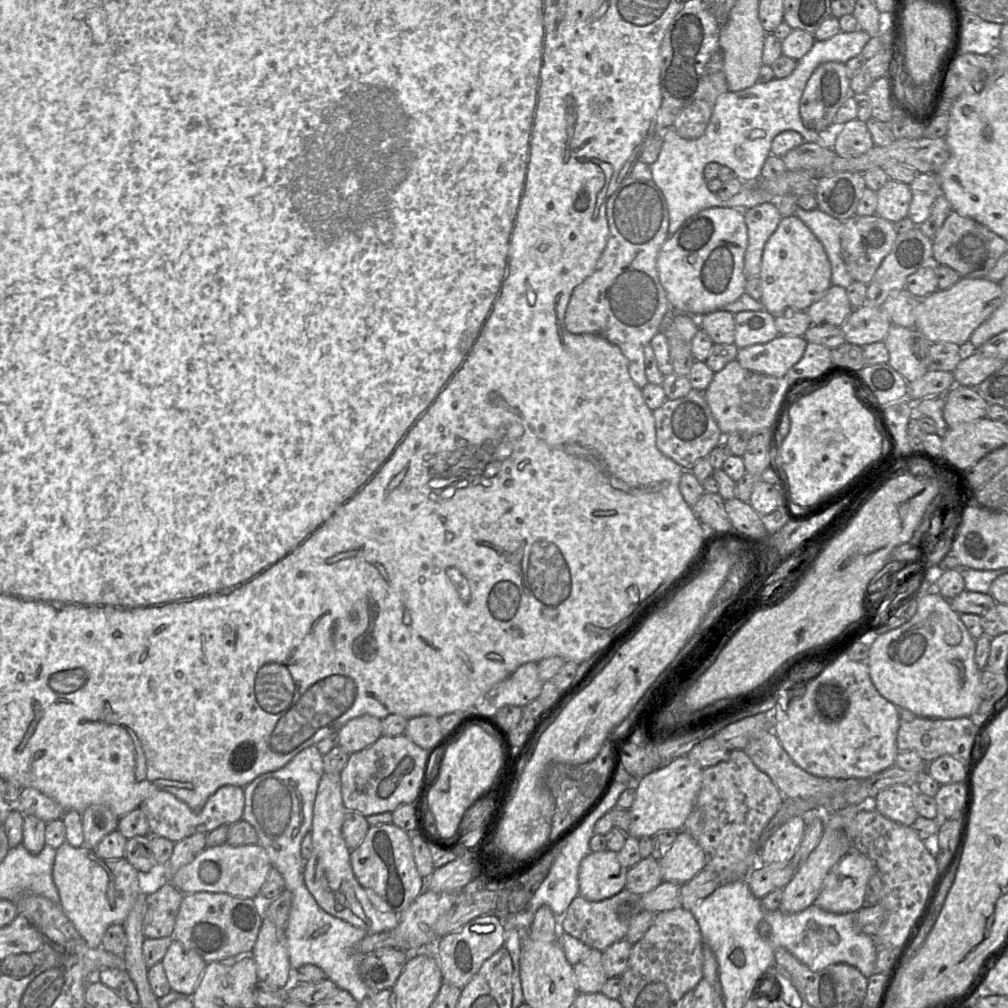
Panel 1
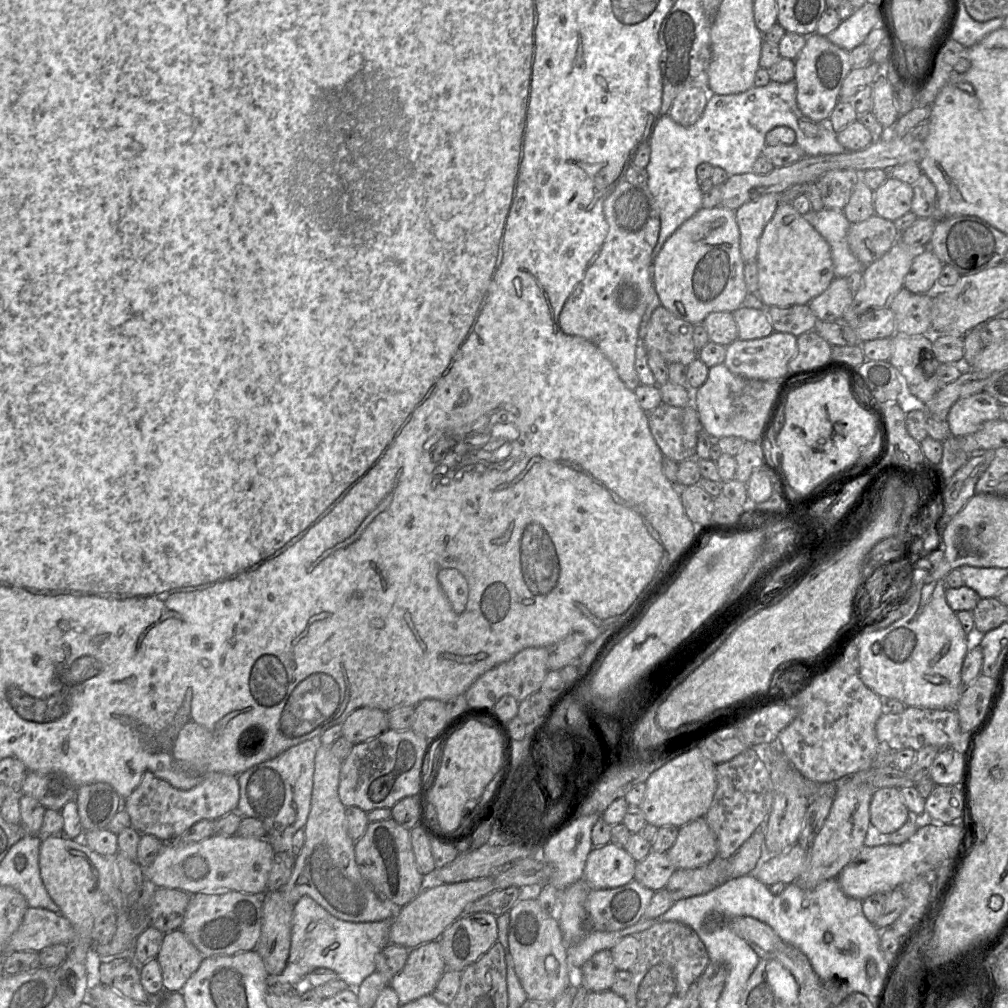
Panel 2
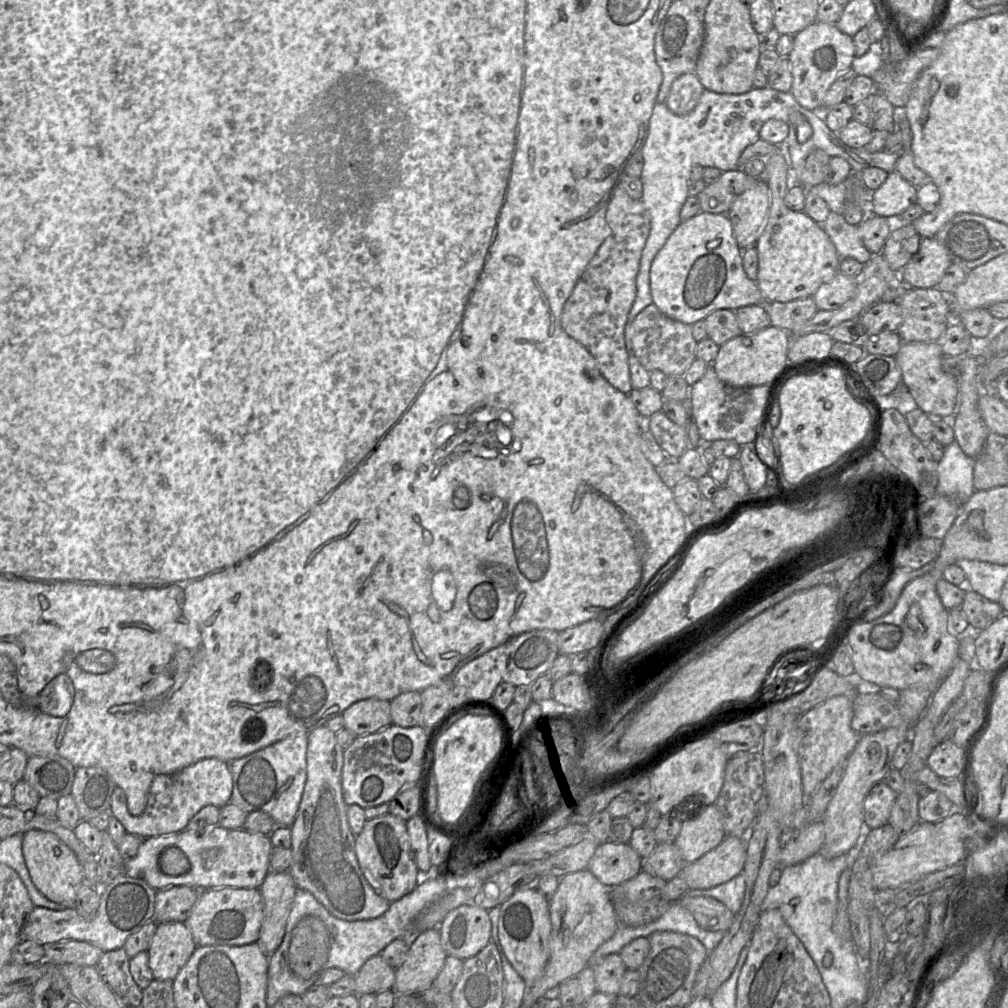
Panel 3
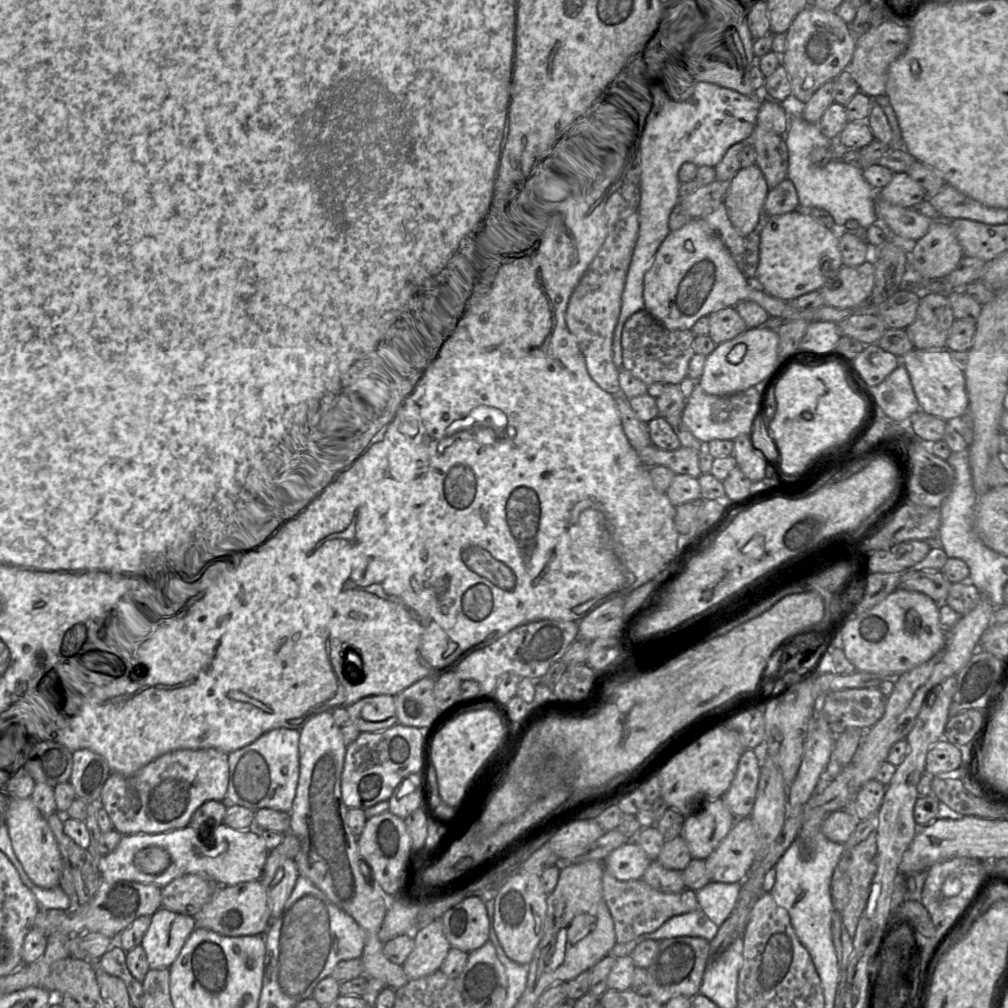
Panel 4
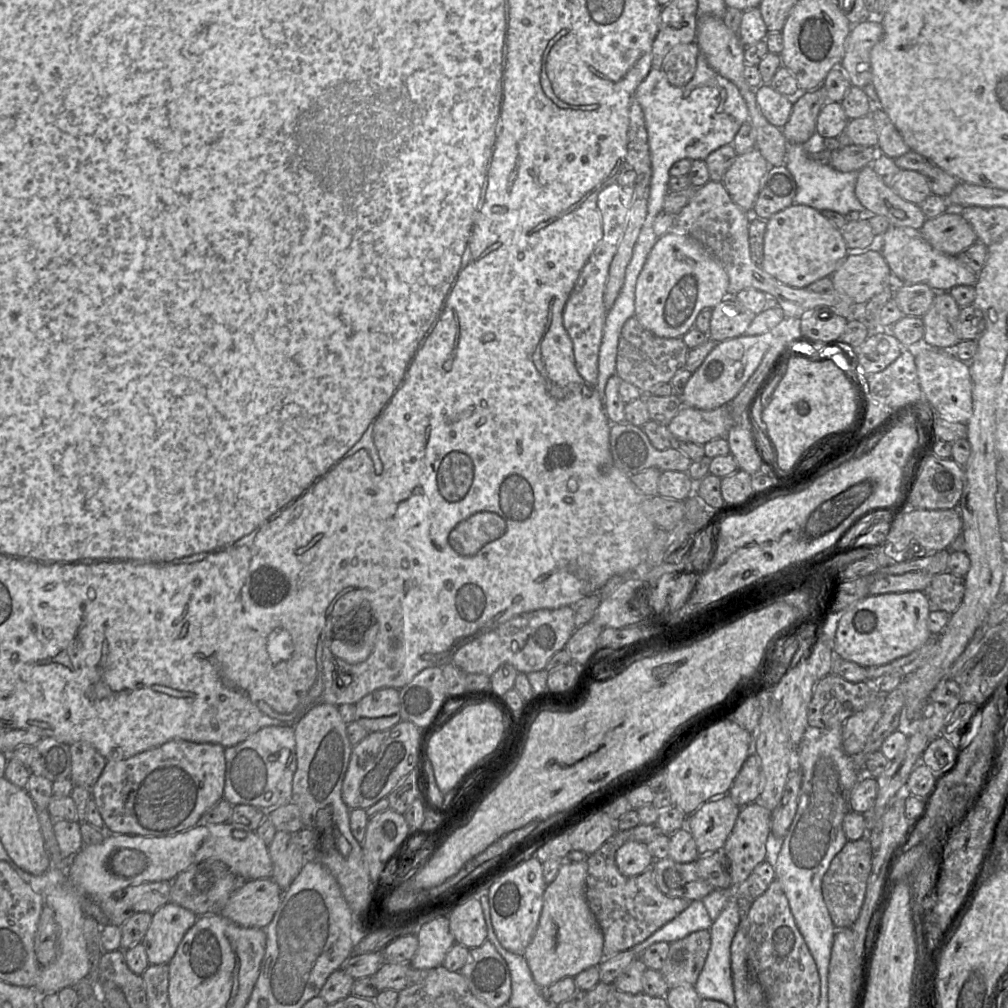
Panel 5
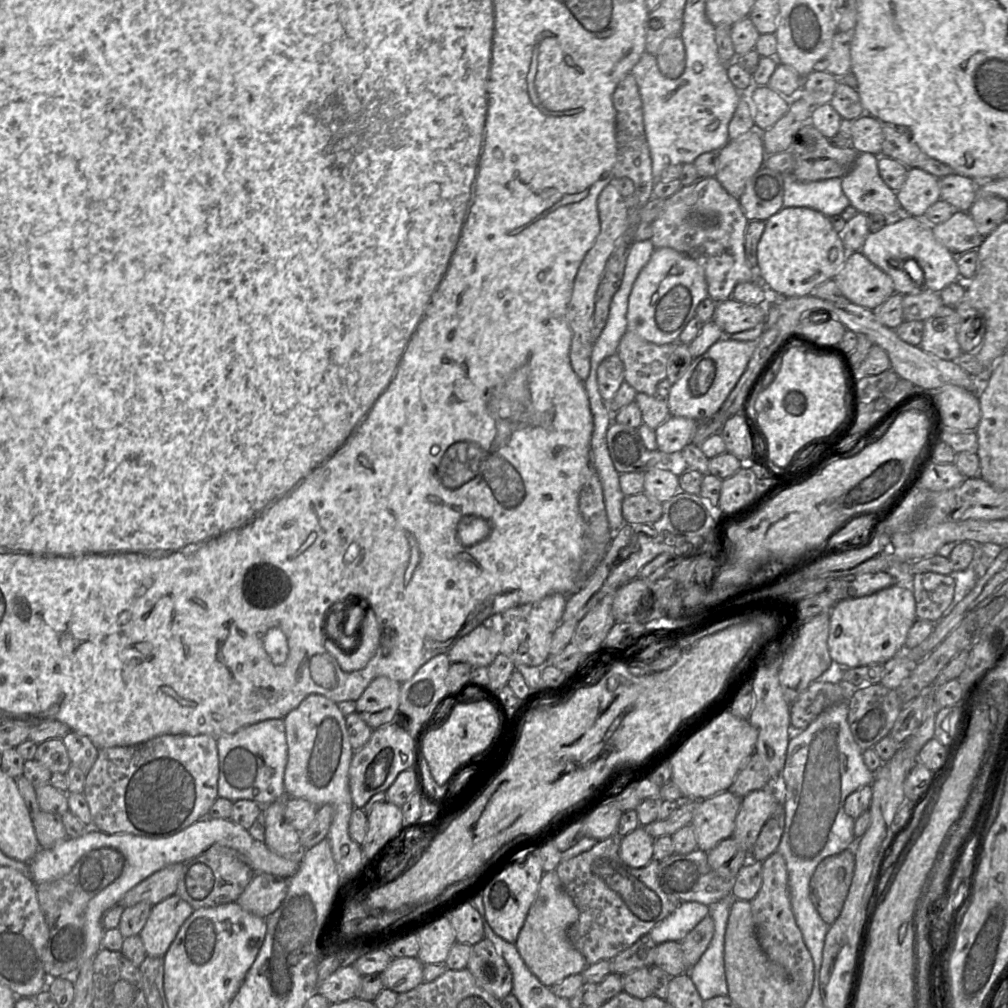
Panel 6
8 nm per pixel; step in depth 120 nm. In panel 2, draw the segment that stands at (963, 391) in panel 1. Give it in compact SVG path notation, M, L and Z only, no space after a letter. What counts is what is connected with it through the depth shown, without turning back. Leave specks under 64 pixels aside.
M985 391L956 401L947 415L950 436L973 434L987 421L1000 419L1001 404Z

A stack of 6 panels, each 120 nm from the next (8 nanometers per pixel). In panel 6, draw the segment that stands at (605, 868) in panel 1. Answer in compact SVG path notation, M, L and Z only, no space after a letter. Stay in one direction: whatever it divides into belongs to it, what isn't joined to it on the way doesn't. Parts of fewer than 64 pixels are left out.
M639 826L626 836L622 837L619 856L631 868L647 866L653 859L655 839Z

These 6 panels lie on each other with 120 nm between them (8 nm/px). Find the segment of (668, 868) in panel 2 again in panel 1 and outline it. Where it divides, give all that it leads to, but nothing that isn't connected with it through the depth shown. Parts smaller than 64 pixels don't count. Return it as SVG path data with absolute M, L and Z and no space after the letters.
M652 856L642 858L635 866L628 869L626 889L644 895L663 882L659 860Z

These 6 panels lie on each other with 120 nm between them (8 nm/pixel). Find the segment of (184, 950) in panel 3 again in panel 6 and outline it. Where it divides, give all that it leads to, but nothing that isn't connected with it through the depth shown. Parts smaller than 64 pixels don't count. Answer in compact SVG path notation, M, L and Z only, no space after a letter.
M177 894L153 905L139 934L146 955L164 957L182 924L193 911L192 906Z

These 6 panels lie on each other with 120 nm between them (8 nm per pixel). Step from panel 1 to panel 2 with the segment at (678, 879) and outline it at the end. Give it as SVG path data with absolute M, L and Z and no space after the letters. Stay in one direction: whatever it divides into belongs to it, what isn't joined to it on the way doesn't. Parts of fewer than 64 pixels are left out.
M697 818L680 827L667 855L676 870L698 868L715 859L717 840L705 818Z

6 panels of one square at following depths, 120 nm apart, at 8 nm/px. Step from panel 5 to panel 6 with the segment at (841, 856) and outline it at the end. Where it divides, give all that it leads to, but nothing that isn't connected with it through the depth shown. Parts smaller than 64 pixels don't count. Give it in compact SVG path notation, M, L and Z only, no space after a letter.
M853 847L822 860L810 880L811 900L823 921L830 926L842 911L854 867Z

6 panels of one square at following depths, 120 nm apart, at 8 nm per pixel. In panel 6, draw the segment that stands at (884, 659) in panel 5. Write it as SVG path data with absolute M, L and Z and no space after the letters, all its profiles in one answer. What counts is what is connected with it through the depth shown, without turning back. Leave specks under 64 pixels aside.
M897 584L881 589L870 595L837 601L830 611L830 626L827 641L829 654L834 663L834 673L836 671L836 668L855 668L873 664L885 664L888 660L903 652L908 631L913 623L916 621L916 619L915 599L912 590L906 587L901 587Z

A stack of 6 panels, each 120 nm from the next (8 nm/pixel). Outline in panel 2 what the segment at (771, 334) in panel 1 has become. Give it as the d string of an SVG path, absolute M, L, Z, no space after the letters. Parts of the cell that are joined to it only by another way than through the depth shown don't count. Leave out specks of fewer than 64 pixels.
M739 307L733 312L733 316L737 324L739 339L763 338L774 331L770 318L767 315L767 308Z

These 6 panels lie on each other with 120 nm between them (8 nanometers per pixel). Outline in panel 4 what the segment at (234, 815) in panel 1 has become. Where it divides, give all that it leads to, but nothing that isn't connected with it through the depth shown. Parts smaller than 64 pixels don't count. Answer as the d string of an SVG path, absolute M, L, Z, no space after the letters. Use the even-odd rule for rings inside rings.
M180 749L166 753L150 762L131 778L111 772L106 780L99 799L99 807L107 812L114 830L121 835L160 834L189 825L193 813L207 801L225 801L229 782L229 765L226 753L217 749ZM130 788L133 788L140 799L140 807L133 810L129 799Z

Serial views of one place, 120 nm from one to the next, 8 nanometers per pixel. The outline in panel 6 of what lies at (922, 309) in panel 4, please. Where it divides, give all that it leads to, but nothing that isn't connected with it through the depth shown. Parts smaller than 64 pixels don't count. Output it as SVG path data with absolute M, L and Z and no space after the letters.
M942 305L924 321L920 348L944 360L957 358L962 353L957 341L958 322L955 307Z

